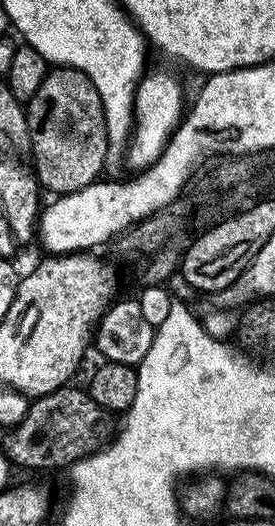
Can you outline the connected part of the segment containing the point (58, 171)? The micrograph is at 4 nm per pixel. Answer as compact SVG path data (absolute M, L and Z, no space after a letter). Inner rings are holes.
M69 67L51 68L44 83L40 83L40 91L36 91L26 105L26 118L30 128L30 153L34 157L32 168L43 190L51 189L54 195L80 191L103 176L102 168L110 153L110 140L106 134L102 100L88 75Z

